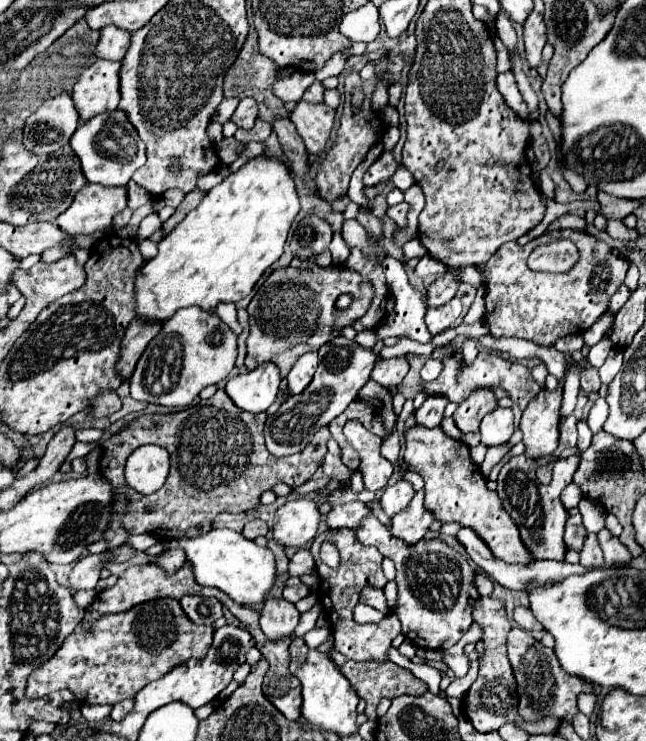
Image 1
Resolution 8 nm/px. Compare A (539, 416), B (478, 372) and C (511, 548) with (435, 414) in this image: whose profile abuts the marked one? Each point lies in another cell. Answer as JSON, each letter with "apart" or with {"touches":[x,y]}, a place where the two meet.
{"A":"apart","B":{"touches":[439,396]},"C":{"touches":[427,427]}}

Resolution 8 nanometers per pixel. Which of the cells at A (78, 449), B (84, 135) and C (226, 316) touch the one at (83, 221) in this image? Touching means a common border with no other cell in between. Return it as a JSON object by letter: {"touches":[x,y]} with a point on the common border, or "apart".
{"A":"apart","B":{"touches":[105,185]},"C":"apart"}

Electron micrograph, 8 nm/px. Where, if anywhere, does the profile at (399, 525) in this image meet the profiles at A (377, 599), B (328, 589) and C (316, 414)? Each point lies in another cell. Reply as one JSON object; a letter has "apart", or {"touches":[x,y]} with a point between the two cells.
{"A":"apart","B":"apart","C":"apart"}

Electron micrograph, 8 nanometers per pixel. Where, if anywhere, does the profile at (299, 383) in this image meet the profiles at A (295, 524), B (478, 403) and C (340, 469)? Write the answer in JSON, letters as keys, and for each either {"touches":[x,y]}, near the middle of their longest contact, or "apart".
{"A":"apart","B":"apart","C":"apart"}

